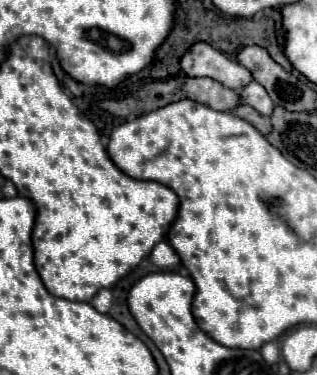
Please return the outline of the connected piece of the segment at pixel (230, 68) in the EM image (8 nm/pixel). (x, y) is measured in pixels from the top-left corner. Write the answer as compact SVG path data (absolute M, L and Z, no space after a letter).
M207 42L193 44L183 56L181 56L181 70L187 76L207 76L223 84L231 90L241 90L241 86L249 84L253 80L251 72L243 68L241 64L229 60L219 50L211 48Z

